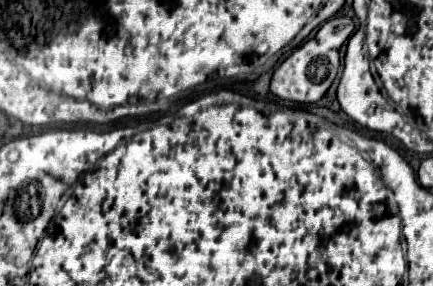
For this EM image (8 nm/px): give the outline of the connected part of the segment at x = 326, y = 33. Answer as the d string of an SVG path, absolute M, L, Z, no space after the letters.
M330 18L318 32L316 32L316 42L326 48L340 48L354 32L354 22L350 18Z

